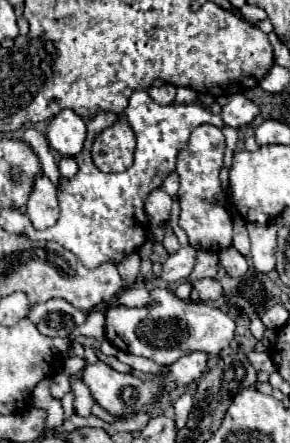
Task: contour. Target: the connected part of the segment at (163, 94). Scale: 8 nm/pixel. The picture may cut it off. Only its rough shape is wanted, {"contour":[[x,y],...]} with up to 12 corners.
{"contour":[[166,83],[150,87],[148,93],[156,103],[170,105],[176,87]]}

